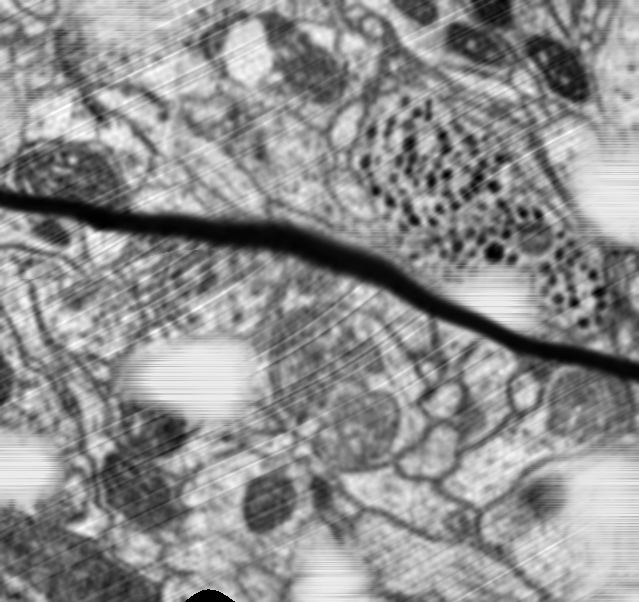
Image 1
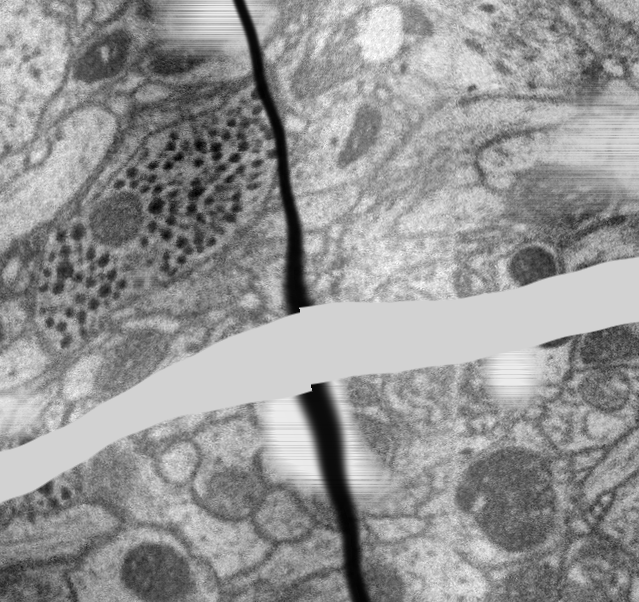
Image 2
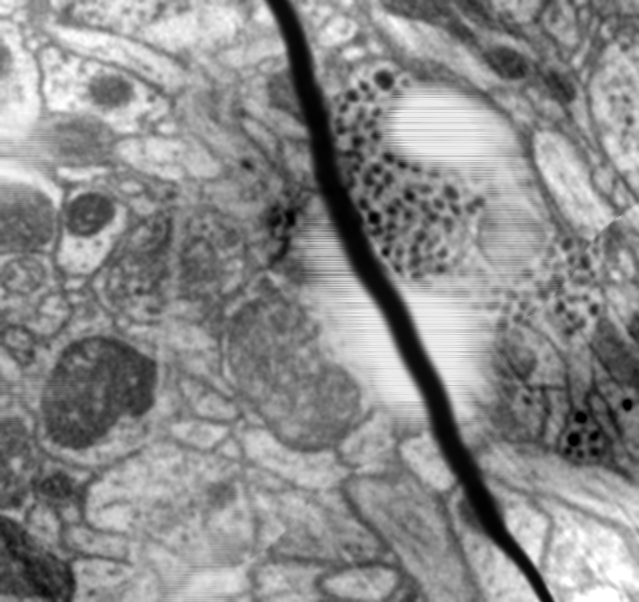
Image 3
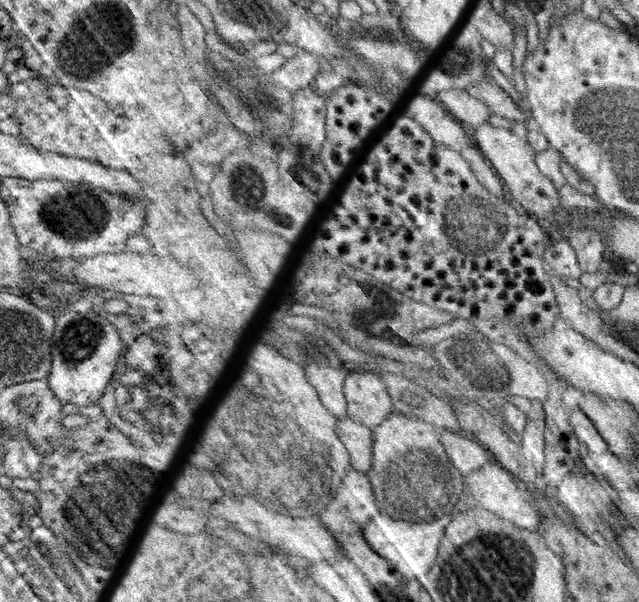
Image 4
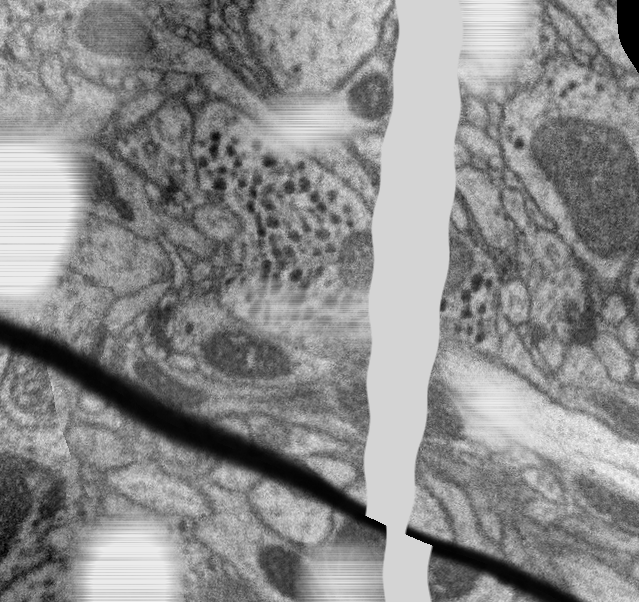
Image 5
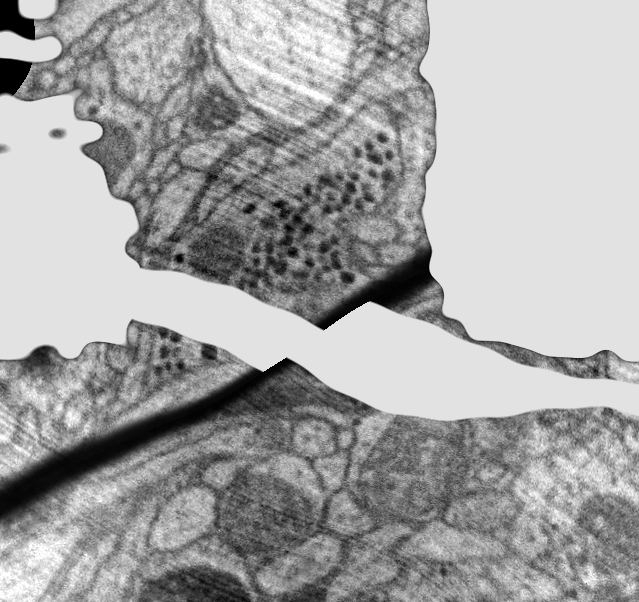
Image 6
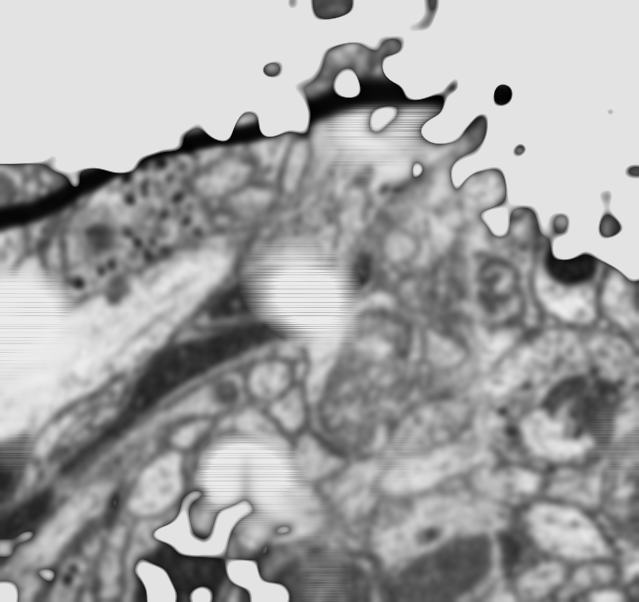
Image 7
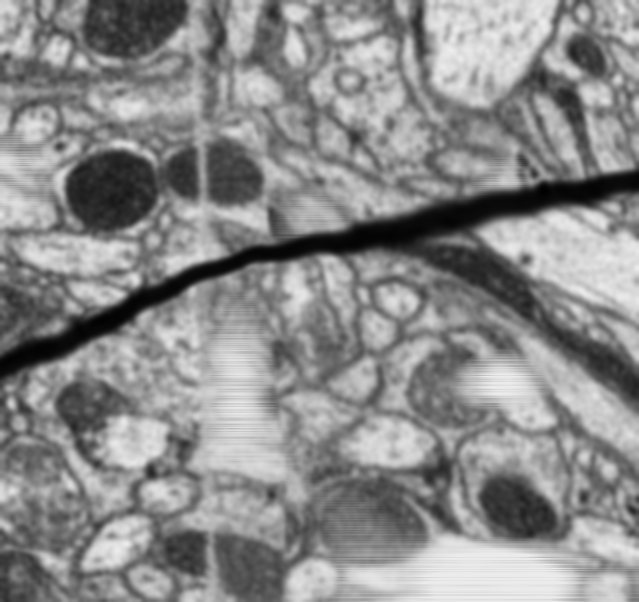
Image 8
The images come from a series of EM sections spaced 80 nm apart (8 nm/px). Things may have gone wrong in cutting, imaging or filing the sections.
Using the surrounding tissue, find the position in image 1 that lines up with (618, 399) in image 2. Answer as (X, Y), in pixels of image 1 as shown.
(64, 293)

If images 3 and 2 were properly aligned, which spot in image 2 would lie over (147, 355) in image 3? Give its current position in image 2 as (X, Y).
(468, 462)

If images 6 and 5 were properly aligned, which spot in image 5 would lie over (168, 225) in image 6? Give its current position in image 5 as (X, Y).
(490, 229)

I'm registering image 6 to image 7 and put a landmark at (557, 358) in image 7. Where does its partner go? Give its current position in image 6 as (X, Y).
(609, 469)

